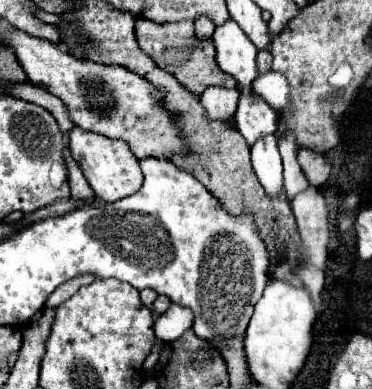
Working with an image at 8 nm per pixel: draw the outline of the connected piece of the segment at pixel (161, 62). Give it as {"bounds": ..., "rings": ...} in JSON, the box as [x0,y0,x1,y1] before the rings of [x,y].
{"bounds":[135,18,237,94],"rings":[[[139,18],[135,24],[135,34],[137,34],[137,42],[139,42],[141,50],[147,52],[147,56],[151,56],[157,66],[161,66],[163,70],[173,74],[181,82],[181,86],[185,86],[189,92],[201,94],[209,86],[225,86],[225,88],[237,86],[237,80],[217,66],[213,38],[199,40],[195,36],[193,22],[181,20],[181,22],[157,24],[153,20]]]}

